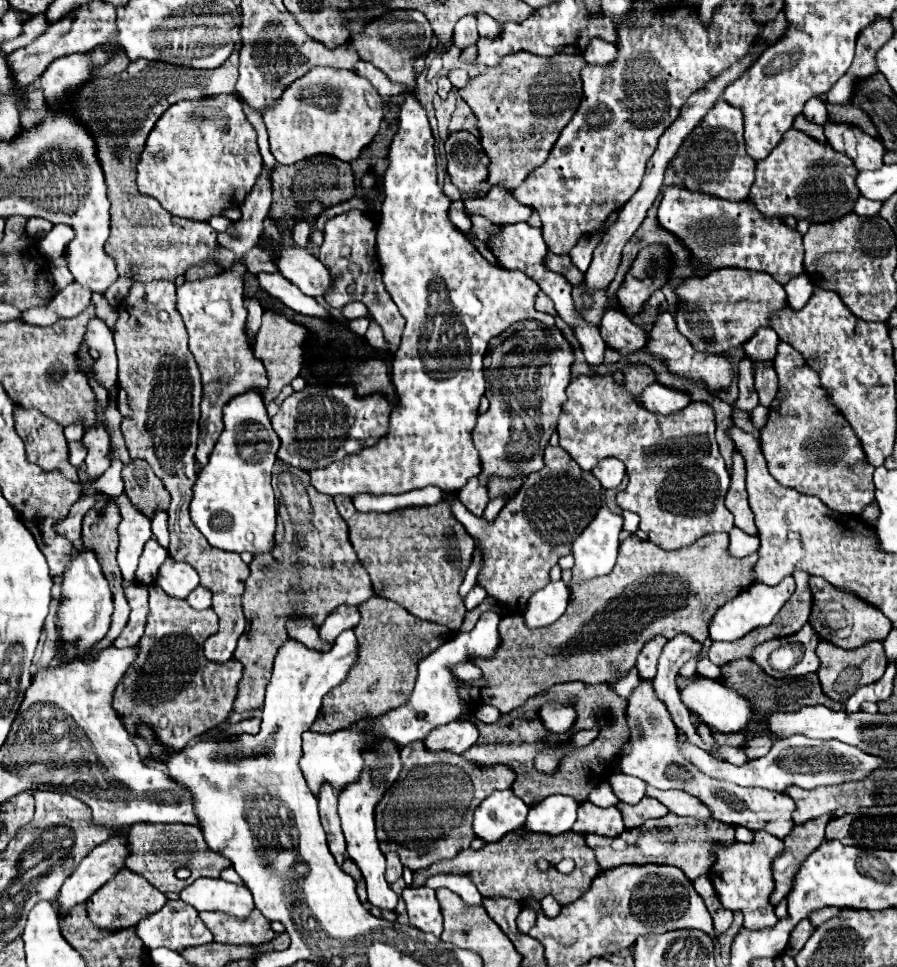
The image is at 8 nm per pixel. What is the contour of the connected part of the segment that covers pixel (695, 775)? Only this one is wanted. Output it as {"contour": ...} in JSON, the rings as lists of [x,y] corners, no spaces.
{"contour":[[[640,680],[636,692],[628,698],[628,726],[630,726],[630,740],[632,752],[620,760],[622,772],[646,780],[646,784],[658,790],[684,790],[704,802],[712,818],[730,824],[730,826],[744,826],[748,830],[764,830],[776,838],[788,836],[792,830],[792,812],[794,804],[792,798],[780,792],[772,792],[766,788],[744,788],[732,782],[720,782],[708,778],[700,772],[692,762],[684,758],[678,750],[678,732],[668,716],[668,710],[656,696],[652,696],[652,682]]]}

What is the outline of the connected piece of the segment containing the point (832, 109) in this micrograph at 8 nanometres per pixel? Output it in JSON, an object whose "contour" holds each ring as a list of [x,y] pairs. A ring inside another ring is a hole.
{"contour":[[[826,104],[826,108],[828,108],[828,114],[830,114],[832,122],[850,124],[850,126],[856,126],[856,128],[864,130],[866,134],[870,134],[874,138],[880,138],[876,126],[872,124],[870,116],[862,108],[858,108],[858,106],[832,106],[832,104]]]}

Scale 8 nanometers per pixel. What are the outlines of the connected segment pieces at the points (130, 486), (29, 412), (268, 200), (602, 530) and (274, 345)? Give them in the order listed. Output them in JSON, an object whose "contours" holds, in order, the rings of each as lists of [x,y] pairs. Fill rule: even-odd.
{"contours":[[[[132,460],[122,468],[124,492],[132,504],[136,504],[146,516],[152,518],[156,506],[168,508],[168,490],[152,472],[146,460]]],[[[14,408],[16,432],[26,444],[28,460],[44,470],[60,470],[70,480],[78,482],[78,472],[68,464],[68,444],[62,426],[40,414],[36,408]]],[[[262,168],[254,188],[248,192],[246,200],[238,206],[242,214],[240,219],[234,222],[239,234],[238,238],[232,238],[228,233],[220,232],[217,235],[218,243],[236,252],[236,256],[254,248],[258,238],[262,236],[262,222],[268,216],[270,204],[272,204],[272,180],[270,180],[270,172]]],[[[606,504],[598,510],[598,514],[594,516],[594,520],[582,530],[582,534],[578,536],[578,540],[574,540],[572,544],[572,554],[576,558],[576,566],[572,568],[574,578],[572,578],[568,590],[572,593],[573,585],[610,574],[614,564],[616,564],[616,556],[618,556],[618,546],[620,546],[620,530],[622,530],[622,522],[624,518],[620,514],[614,514]]],[[[270,310],[264,312],[264,316],[262,316],[262,326],[260,326],[260,332],[258,332],[256,340],[254,340],[252,350],[254,350],[254,356],[256,356],[256,358],[264,364],[264,368],[266,368],[268,386],[264,388],[264,392],[258,390],[258,394],[262,396],[262,400],[264,400],[266,406],[278,396],[278,392],[280,392],[286,384],[290,384],[290,382],[298,376],[300,366],[302,366],[302,362],[304,362],[304,350],[302,350],[302,346],[304,346],[304,342],[308,340],[308,336],[310,336],[310,332],[308,332],[304,326],[286,320],[282,314],[276,314],[276,312],[270,312]]]]}

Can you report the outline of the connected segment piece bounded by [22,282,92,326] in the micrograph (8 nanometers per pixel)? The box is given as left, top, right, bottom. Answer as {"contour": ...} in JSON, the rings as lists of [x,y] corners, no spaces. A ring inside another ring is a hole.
{"contour":[[[72,282],[66,288],[62,288],[48,306],[26,310],[22,322],[36,326],[52,326],[58,320],[74,318],[90,304],[90,296],[92,292],[88,288],[80,286],[78,282]]]}

